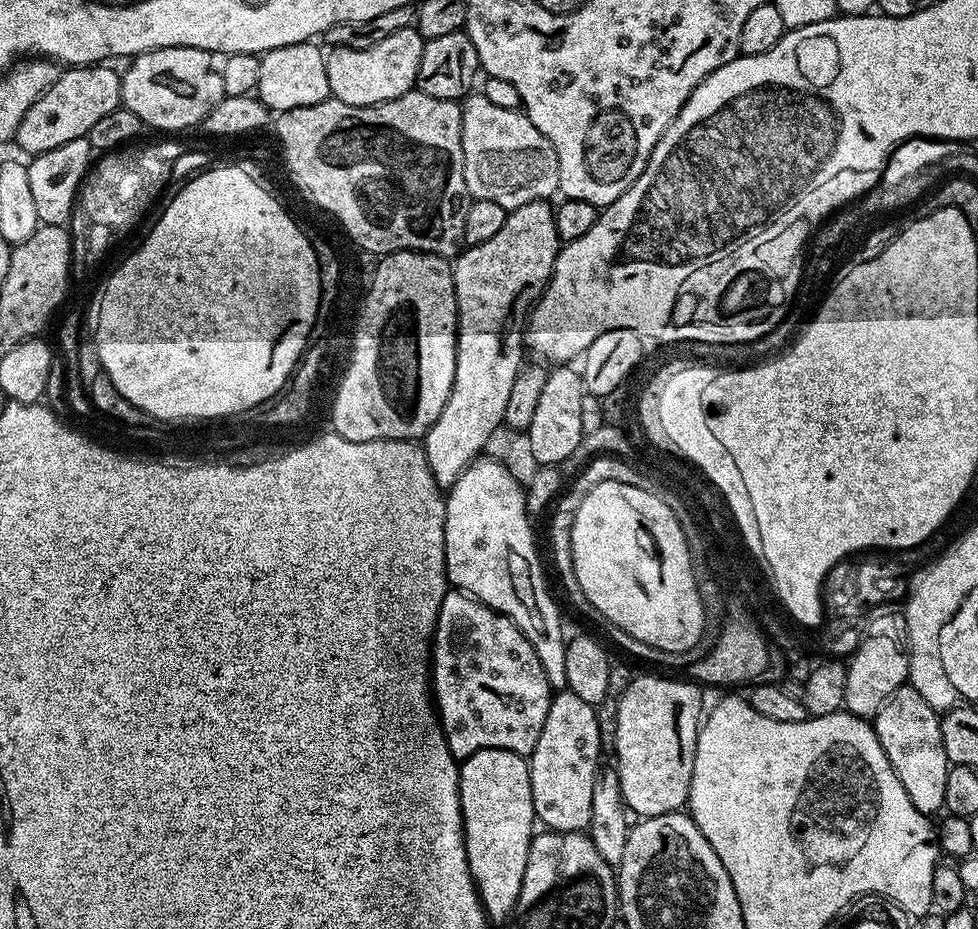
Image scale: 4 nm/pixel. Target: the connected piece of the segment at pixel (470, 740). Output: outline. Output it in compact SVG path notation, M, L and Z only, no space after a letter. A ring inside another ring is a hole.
M450 590L442 598L442 606L438 610L436 632L432 636L432 651L430 653L430 692L434 697L434 707L438 713L440 726L448 740L448 748L460 762L483 748L501 748L517 752L519 756L525 758L531 757L534 746L538 746L538 734L542 734L542 726L546 722L546 714L550 710L550 702L554 695L552 683L546 678L546 670L542 670L542 662L538 662L538 654L532 643L525 638L523 630L508 616L503 616L501 612L495 612L493 608L486 607L475 596L470 596L467 592L459 590Z

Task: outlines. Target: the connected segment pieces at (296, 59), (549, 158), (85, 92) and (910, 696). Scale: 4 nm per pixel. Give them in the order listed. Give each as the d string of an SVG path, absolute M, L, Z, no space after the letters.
M305 42L272 48L260 56L255 95L260 97L260 101L266 105L269 113L289 112L302 106L314 106L329 99L330 82L326 78L325 53L320 52L321 45L317 44Z
M472 94L462 104L462 154L466 186L472 200L498 202L506 209L535 200L547 201L560 192L560 167L554 146L520 110L502 110L490 98Z
M103 63L93 64L91 66L72 66L67 70L61 71L60 77L54 82L54 86L47 88L35 102L26 110L26 114L22 117L22 122L18 122L18 130L16 131L16 138L14 141L15 147L18 146L22 151L28 152L29 157L42 154L46 150L58 150L58 146L66 146L66 142L74 142L75 140L82 140L87 137L88 131L95 126L98 121L102 119L105 114L110 114L116 108L121 107L122 101L120 95L122 94L122 76L119 71L115 72L114 69L108 68L112 66L105 66Z
M910 686L898 689L874 717L876 737L890 766L898 774L898 782L902 782L906 794L910 794L910 802L927 817L941 811L946 798L946 774L950 765L942 746L940 722L937 709L928 705L926 698Z

